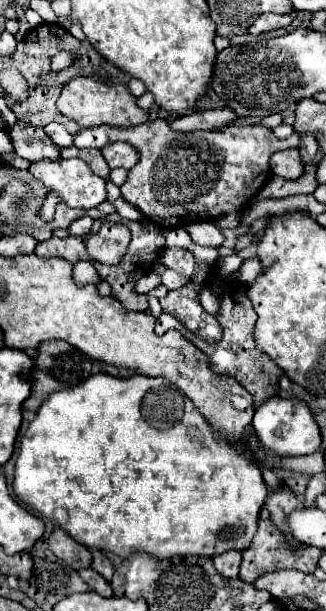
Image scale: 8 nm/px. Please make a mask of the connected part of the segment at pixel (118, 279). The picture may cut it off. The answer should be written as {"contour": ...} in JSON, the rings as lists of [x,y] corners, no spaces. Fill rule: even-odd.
{"contour":[[[132,222],[132,242],[128,246],[126,256],[116,264],[116,266],[104,266],[94,262],[98,274],[102,276],[102,280],[106,280],[112,286],[114,298],[118,298],[128,310],[136,310],[136,312],[144,312],[148,308],[148,300],[146,296],[140,296],[134,292],[134,284],[138,278],[142,278],[144,274],[148,274],[152,270],[152,266],[156,264],[156,260],[160,258],[160,252],[164,248],[164,238],[160,234],[160,228],[154,224],[144,224],[144,222]]]}

